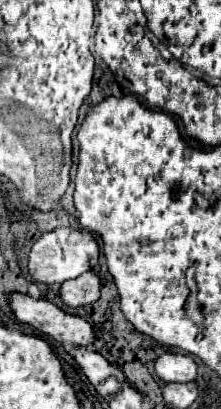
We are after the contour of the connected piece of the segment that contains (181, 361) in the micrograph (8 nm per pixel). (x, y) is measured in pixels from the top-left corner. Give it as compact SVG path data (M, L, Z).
M180 353L160 355L154 369L164 383L190 383L196 377L196 363L188 355Z

